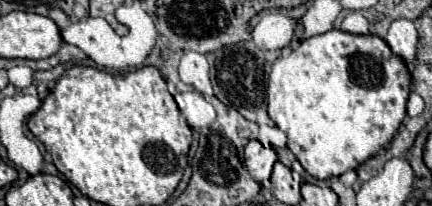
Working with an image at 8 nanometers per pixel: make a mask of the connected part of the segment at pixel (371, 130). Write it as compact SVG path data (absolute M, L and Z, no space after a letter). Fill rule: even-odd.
M330 30L302 40L294 52L272 64L266 95L267 111L276 126L288 136L288 148L304 170L314 178L324 180L358 168L392 140L406 116L410 84L412 76L406 62L396 56L382 38Z

